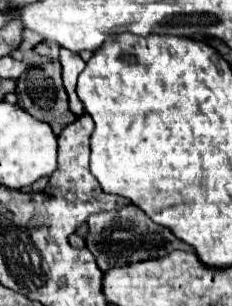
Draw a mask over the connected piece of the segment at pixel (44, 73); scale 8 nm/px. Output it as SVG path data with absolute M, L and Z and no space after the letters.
M46 62L42 68L30 68L28 72L24 72L24 76L20 76L20 80L18 80L16 96L18 96L18 106L24 112L28 112L30 116L34 116L36 120L50 124L50 128L56 136L62 132L64 126L68 126L70 122L76 120L76 116L68 108L68 96L66 96L64 84L62 84L60 62Z

